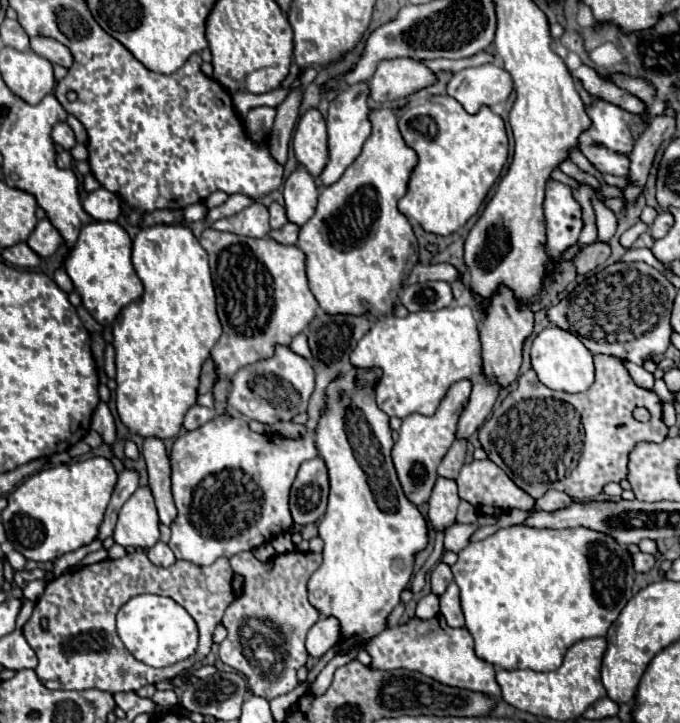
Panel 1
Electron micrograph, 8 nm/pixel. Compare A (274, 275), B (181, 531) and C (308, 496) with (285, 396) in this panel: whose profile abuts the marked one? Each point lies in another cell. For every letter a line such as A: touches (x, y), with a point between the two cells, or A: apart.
A: touches (251, 364)
B: touches (241, 415)
C: apart

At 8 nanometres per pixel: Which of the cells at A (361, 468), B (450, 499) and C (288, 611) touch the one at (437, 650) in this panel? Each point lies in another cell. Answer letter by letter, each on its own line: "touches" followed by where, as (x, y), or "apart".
A: touches (373, 636)
B: apart
C: apart

